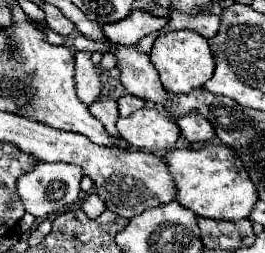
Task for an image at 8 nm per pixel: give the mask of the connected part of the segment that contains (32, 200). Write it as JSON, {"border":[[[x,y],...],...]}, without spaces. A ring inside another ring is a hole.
{"border":[[[38,163],[32,171],[28,171],[26,175],[22,175],[18,179],[18,193],[20,199],[26,207],[26,211],[30,215],[34,215],[36,219],[42,219],[50,213],[56,213],[60,209],[64,209],[70,203],[78,201],[80,195],[80,179],[84,177],[82,169],[78,165],[70,165],[70,163]]]}

